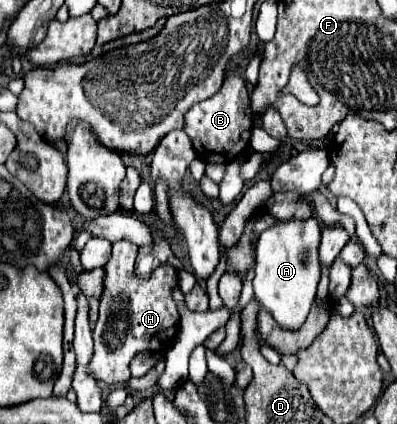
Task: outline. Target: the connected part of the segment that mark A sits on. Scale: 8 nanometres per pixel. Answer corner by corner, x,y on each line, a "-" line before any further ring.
316,217
306,221
290,219
278,221
274,227
262,231
256,243
256,269
254,269
254,295
256,301
270,311
276,323
288,331
302,327
316,299
316,287
320,281
318,261
320,225

